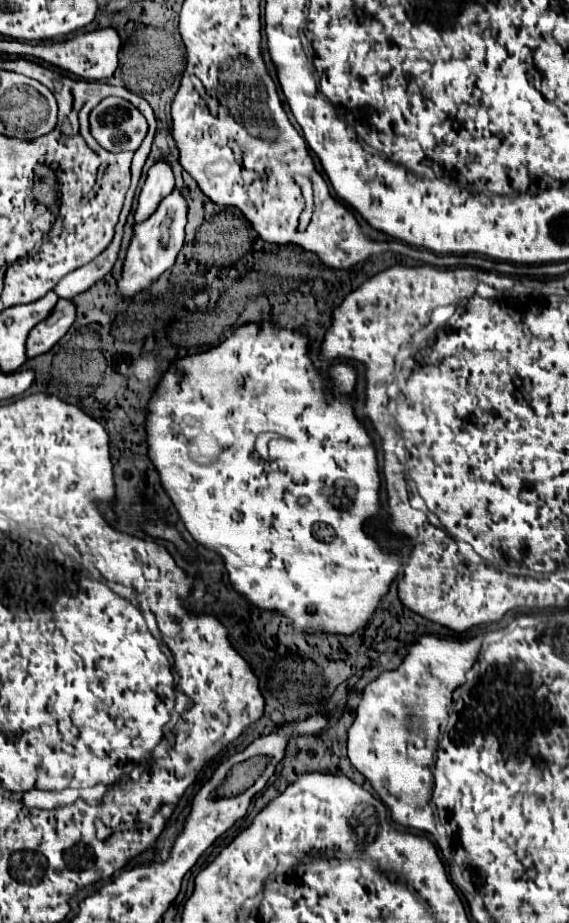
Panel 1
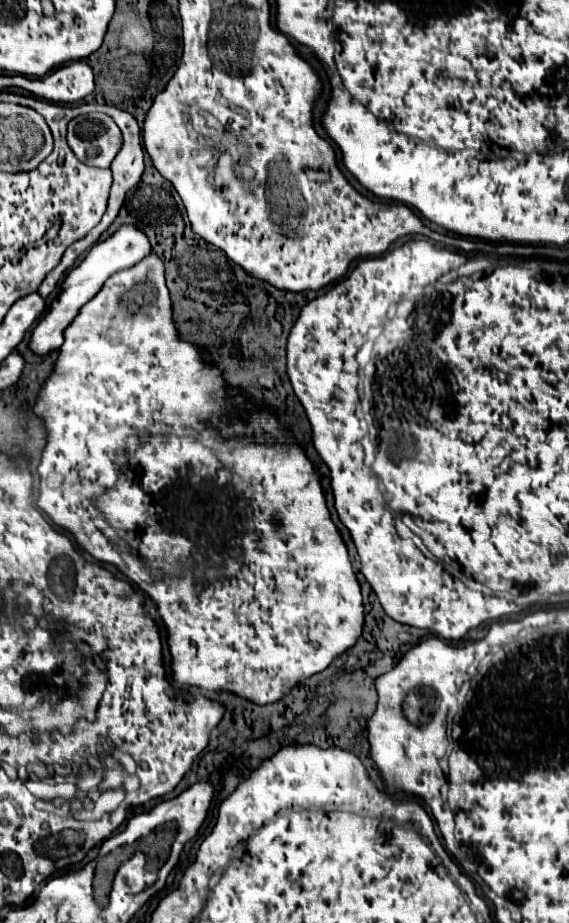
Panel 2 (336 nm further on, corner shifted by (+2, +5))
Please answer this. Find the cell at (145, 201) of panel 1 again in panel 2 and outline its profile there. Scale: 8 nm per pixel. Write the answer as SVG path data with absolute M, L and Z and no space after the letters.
M121 225L107 241L97 243L87 257L81 261L81 265L77 265L75 269L69 271L69 275L65 277L59 295L53 299L49 313L37 323L33 337L31 337L31 349L39 355L47 355L53 349L59 349L63 345L63 333L65 329L71 325L71 321L77 317L79 309L93 299L99 289L103 287L103 283L117 271L133 267L135 263L139 263L147 253L151 251L151 243L147 241L147 237L143 237L143 233L139 233L139 229L135 229L135 225Z

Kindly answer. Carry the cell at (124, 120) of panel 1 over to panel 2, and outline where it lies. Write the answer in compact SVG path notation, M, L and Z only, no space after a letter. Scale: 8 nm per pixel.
M89 113L69 121L67 143L79 161L111 167L115 153L123 147L123 133L107 113Z

